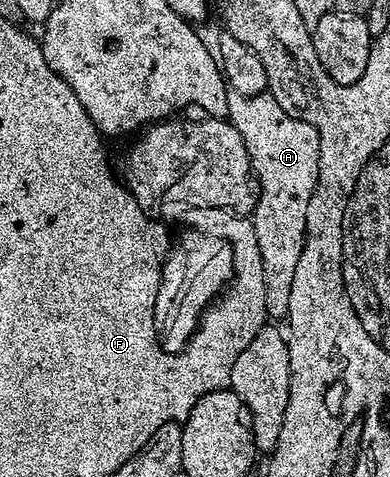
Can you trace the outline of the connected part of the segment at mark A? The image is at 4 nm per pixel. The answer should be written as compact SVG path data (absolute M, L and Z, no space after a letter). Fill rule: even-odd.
M269 92L242 96L228 94L227 121L242 136L258 187L256 206L251 212L252 231L262 256L262 284L266 292L264 309L267 317L287 319L290 284L294 284L294 268L304 247L306 208L318 180L320 131L310 124L288 116Z

